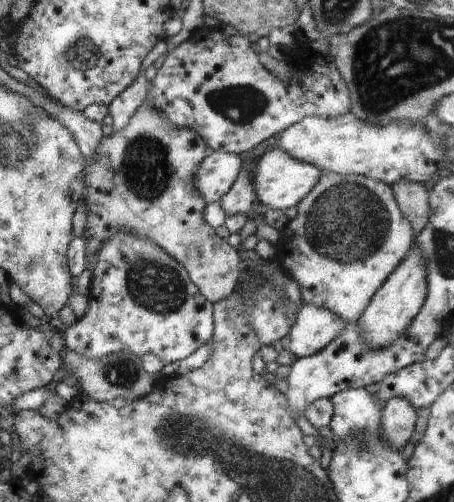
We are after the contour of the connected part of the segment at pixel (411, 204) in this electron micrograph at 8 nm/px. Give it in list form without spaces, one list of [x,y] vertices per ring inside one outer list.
[[[399,180],[390,186],[397,197],[398,207],[406,215],[407,220],[414,227],[416,233],[427,226],[431,209],[429,206],[429,193],[423,184]]]

